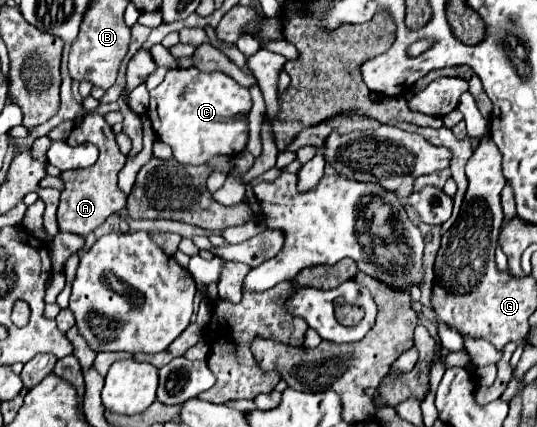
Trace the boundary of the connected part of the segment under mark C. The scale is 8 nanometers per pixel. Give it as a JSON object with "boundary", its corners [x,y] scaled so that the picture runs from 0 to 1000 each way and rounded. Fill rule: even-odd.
{"boundary":[[[361,155],[354,159],[320,159],[305,192],[279,211],[279,248],[276,272],[291,290],[291,314],[302,333],[309,333],[324,370],[335,384],[380,384],[399,361],[439,365],[458,342],[458,290],[428,286],[436,267],[462,262],[469,253],[462,206],[447,201],[425,173],[413,169],[369,169]],[[343,211],[343,225],[335,225]]]}

